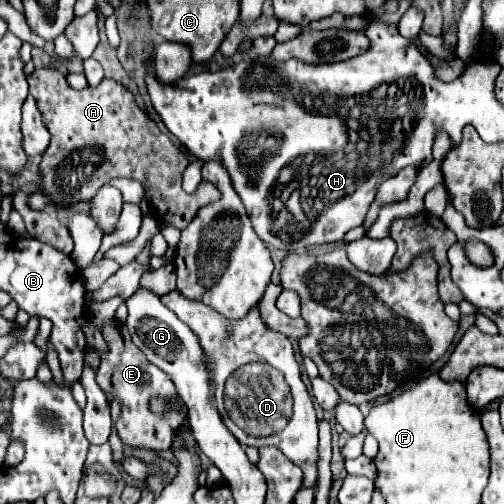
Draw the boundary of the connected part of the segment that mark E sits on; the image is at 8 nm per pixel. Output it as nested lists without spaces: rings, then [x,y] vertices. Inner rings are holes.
[[[113,320],[111,324],[103,326],[101,332],[109,344],[109,352],[107,354],[101,352],[101,366],[97,370],[97,384],[103,388],[103,392],[107,394],[109,400],[111,400],[111,396],[121,396],[123,412],[121,412],[119,422],[115,424],[121,442],[129,448],[147,448],[147,450],[155,450],[155,452],[169,449],[175,430],[181,426],[185,416],[177,408],[167,408],[165,416],[155,416],[155,414],[151,414],[149,404],[151,396],[175,394],[175,388],[171,386],[171,378],[163,370],[153,366],[143,356],[143,352],[139,352],[139,348],[135,348],[125,326],[121,326]]]

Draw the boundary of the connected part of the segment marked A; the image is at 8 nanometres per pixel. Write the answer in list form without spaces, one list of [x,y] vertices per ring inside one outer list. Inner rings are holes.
[[[37,68],[27,76],[27,82],[29,94],[37,100],[43,124],[47,124],[51,134],[51,142],[39,164],[49,202],[55,200],[57,206],[71,206],[91,200],[93,192],[113,178],[133,178],[149,182],[153,214],[183,230],[203,204],[219,198],[219,190],[205,181],[195,194],[183,192],[181,176],[189,162],[187,156],[169,136],[159,132],[155,122],[139,110],[133,94],[119,82],[105,78],[97,88],[87,86],[77,92],[69,86],[63,72],[51,68]]]

